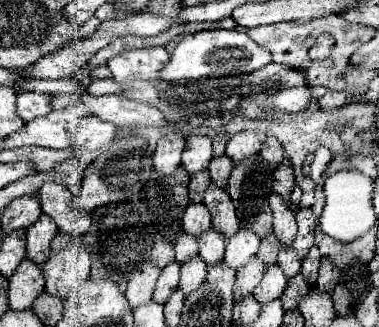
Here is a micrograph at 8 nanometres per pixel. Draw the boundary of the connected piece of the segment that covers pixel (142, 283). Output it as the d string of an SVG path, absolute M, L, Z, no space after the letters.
M142 262L130 276L126 284L126 298L130 302L130 308L136 310L136 306L142 306L144 302L150 302L154 284L158 280L158 268L152 262Z

